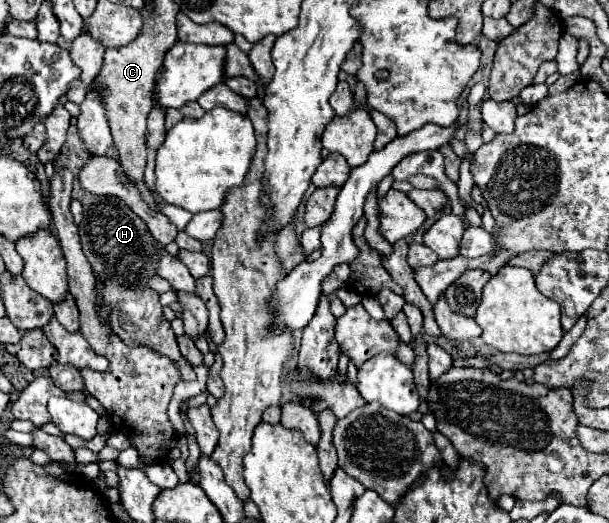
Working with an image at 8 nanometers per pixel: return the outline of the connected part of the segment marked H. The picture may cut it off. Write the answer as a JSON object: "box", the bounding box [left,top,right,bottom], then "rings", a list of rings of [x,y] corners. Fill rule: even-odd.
{"box":[53,125,195,381],"rings":[[[71,125],[67,131],[65,149],[61,149],[59,157],[53,161],[55,169],[67,169],[75,175],[73,183],[73,199],[79,199],[83,203],[83,221],[79,223],[79,235],[81,235],[81,247],[91,263],[95,277],[101,281],[101,295],[111,309],[109,325],[115,329],[117,335],[129,345],[147,345],[151,349],[157,349],[159,353],[165,353],[167,357],[173,357],[181,365],[181,379],[193,381],[195,371],[189,361],[183,359],[179,353],[175,333],[171,329],[171,323],[163,317],[163,307],[159,303],[159,295],[147,285],[153,275],[157,275],[159,265],[159,251],[157,251],[157,239],[149,233],[145,221],[137,217],[123,201],[117,197],[101,197],[85,191],[79,183],[79,171],[93,155],[85,149],[77,127]],[[115,309],[121,315],[123,321],[115,321]]]}

